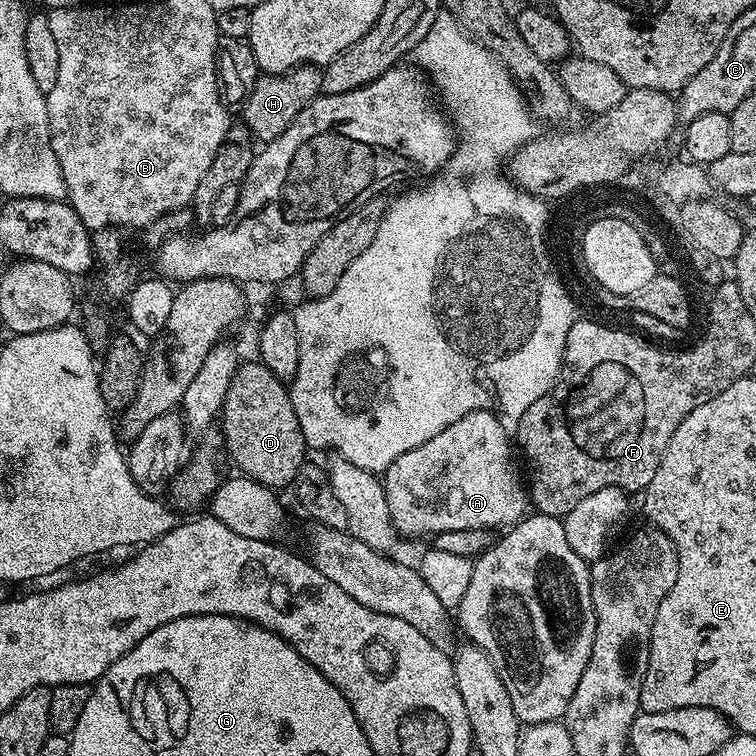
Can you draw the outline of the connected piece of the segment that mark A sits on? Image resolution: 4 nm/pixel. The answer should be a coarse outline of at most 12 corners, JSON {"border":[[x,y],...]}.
{"border":[[497,413],[382,474],[401,537],[503,529],[528,492]]}

